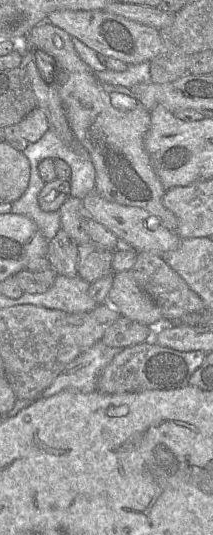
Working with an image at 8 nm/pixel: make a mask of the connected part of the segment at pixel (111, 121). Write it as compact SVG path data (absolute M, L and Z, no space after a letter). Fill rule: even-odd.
M43 21L34 27L25 39L17 41L21 52L24 49L40 50L49 54L57 66L57 89L69 126L77 141L88 151L96 173L97 193L108 201L125 206L145 209L159 218L170 231L176 232L179 226L177 216L163 205L166 188L155 172L151 159L144 147L144 137L150 128L151 113L131 89L121 85L101 82L95 72L77 54L72 37L63 29Z

